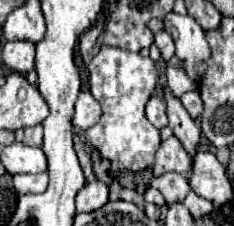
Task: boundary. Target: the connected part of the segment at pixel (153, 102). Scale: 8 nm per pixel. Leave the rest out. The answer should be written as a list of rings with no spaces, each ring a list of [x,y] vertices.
[[[151,97],[147,107],[145,107],[145,113],[147,113],[147,119],[157,127],[157,129],[163,129],[167,127],[167,117],[165,117],[165,99],[161,97]]]

